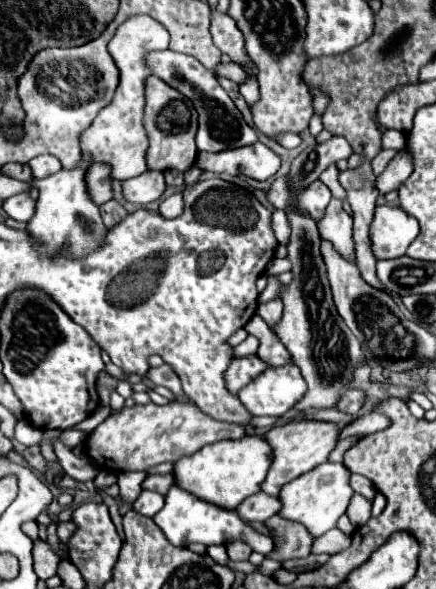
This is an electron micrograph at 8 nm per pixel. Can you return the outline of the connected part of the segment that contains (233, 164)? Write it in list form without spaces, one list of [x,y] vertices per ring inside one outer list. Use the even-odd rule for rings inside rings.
[[[258,141],[250,147],[226,149],[220,153],[200,153],[196,167],[202,171],[246,175],[256,181],[266,181],[280,169],[280,157]]]

